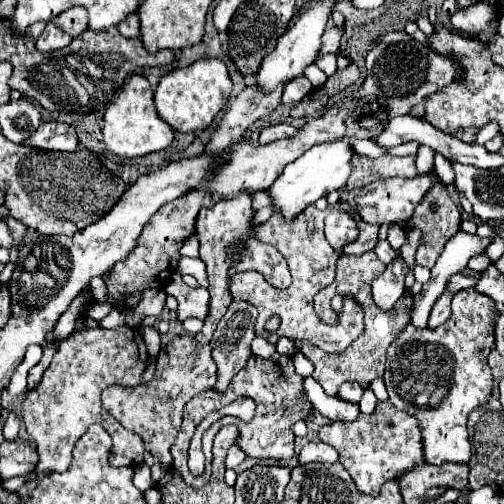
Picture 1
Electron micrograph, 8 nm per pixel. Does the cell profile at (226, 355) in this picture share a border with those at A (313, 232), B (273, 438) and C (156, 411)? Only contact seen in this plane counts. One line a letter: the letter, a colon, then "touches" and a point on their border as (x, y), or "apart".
A: touches (256, 311)
B: touches (232, 378)
C: touches (215, 365)

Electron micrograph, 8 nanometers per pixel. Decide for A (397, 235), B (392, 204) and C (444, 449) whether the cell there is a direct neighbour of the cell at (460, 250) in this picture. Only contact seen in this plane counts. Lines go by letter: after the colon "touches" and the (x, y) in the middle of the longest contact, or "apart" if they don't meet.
A: apart
B: apart
C: touches (417, 325)

